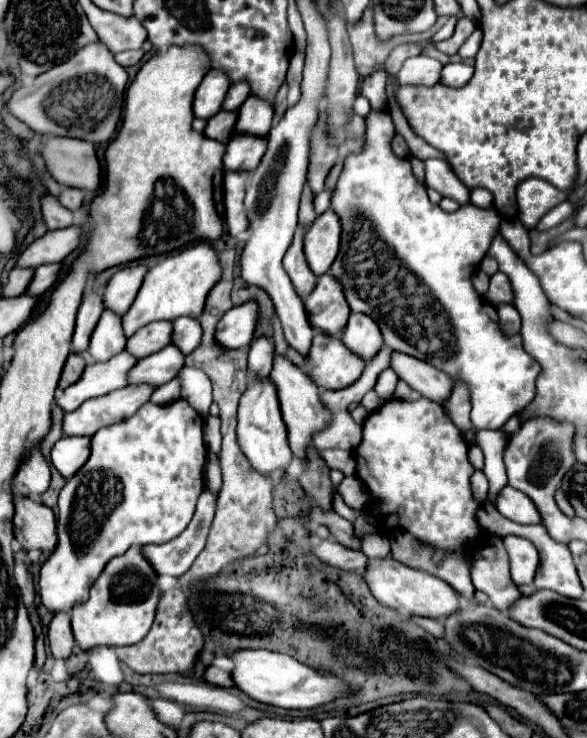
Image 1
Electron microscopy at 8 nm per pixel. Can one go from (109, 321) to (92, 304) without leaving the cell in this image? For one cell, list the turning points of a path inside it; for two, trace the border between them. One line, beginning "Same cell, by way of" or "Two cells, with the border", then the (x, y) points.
Two cells, with the border (86, 355), (92, 332), (94, 332), (94, 328), (96, 327), (96, 324), (98, 323), (98, 320), (100, 319), (100, 316), (104, 313), (105, 309)

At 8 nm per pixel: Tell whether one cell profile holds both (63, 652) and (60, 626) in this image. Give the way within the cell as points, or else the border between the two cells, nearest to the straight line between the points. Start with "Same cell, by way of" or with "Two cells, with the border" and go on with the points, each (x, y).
Same cell, by way of (61, 639)

